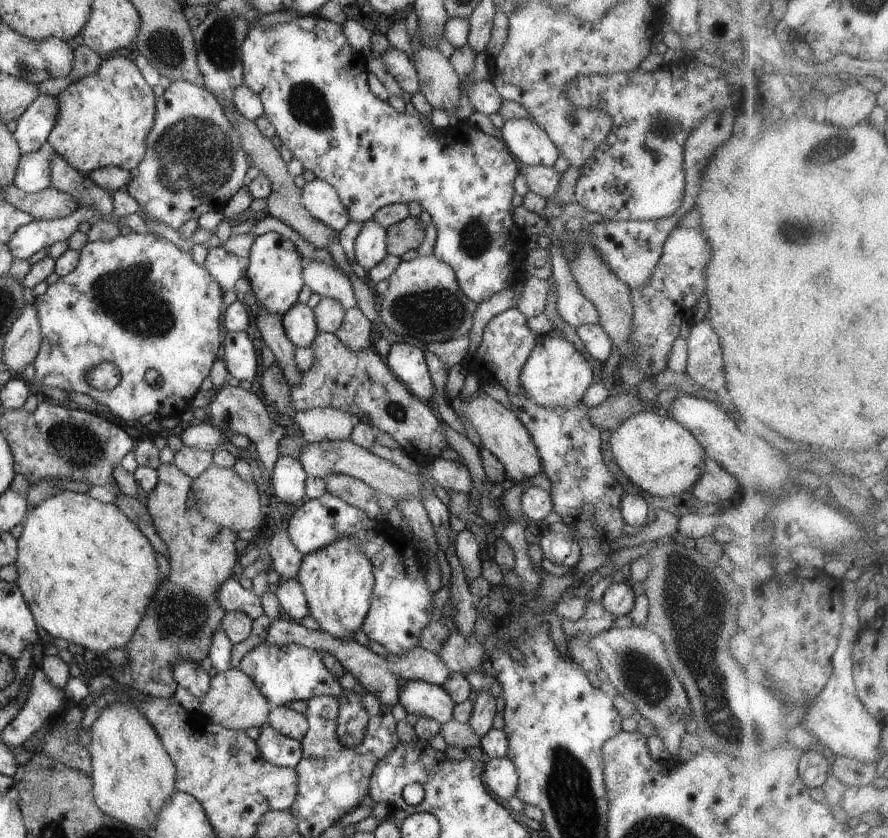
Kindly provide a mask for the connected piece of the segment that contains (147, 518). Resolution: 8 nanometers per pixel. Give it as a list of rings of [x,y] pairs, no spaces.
[[[122,491],[118,493],[113,503],[130,519],[134,524],[139,526],[142,534],[150,541],[150,544],[155,548],[157,553],[163,554],[167,560],[169,553],[166,543],[162,537],[157,533],[155,526],[152,522],[152,517],[146,508],[138,502],[138,497],[131,497],[125,495]]]

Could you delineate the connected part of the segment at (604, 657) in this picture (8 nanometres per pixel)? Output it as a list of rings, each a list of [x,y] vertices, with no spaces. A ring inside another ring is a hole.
[[[618,626],[585,637],[595,653],[599,654],[601,668],[608,674],[608,682],[624,698],[636,705],[639,716],[644,716],[654,726],[657,736],[663,740],[672,756],[672,762],[678,761],[677,753],[686,734],[686,724],[692,720],[691,708],[689,696],[672,668],[662,639],[645,627],[621,629]]]

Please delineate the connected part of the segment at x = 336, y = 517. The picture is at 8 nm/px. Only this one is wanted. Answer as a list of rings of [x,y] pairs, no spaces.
[[[326,491],[322,496],[304,502],[302,506],[294,510],[294,514],[288,520],[287,533],[291,543],[303,554],[314,552],[316,549],[325,547],[336,539],[342,537],[354,537],[359,547],[366,553],[373,566],[375,585],[369,600],[369,609],[364,617],[361,630],[369,639],[379,642],[389,653],[399,655],[411,648],[420,646],[420,631],[430,623],[430,610],[432,610],[433,592],[428,590],[425,582],[425,574],[418,558],[418,550],[413,537],[404,533],[399,528],[393,527],[386,520],[374,520],[366,516],[359,508],[344,502]]]

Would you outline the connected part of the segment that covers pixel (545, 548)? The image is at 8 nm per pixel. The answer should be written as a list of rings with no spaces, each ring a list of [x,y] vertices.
[[[549,531],[540,542],[543,556],[558,566],[574,567],[580,560],[580,546],[569,534]]]

